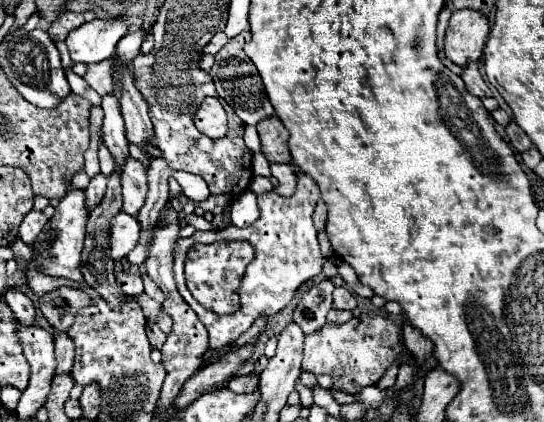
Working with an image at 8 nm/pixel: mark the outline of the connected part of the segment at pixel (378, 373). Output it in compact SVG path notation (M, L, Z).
M373 309L365 311L357 319L353 317L343 325L327 323L323 331L307 335L303 351L303 371L309 371L313 375L329 373L337 389L343 389L345 393L355 393L367 385L377 385L377 381L383 377L387 367L397 359L401 351L401 327L377 309Z

